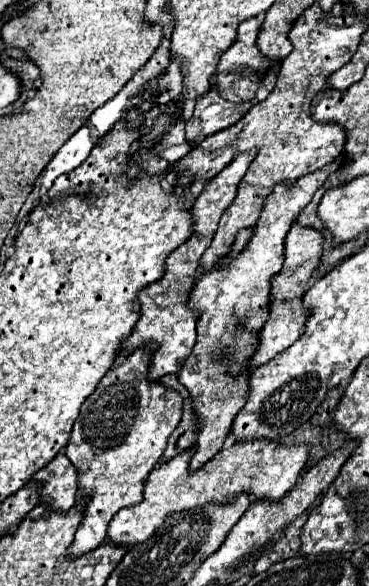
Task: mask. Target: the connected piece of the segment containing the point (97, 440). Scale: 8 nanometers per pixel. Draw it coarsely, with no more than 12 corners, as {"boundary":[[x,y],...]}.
{"boundary":[[149,350],[83,402],[67,458],[81,524],[67,556],[107,540],[181,420],[147,380]]}

